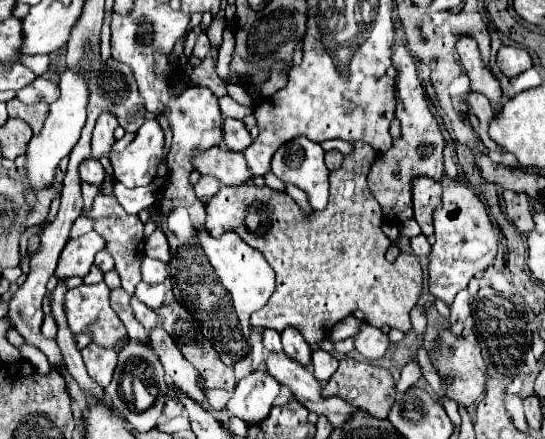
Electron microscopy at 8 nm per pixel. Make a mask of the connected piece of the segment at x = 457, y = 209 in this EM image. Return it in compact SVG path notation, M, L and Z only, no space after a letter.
M444 176L440 182L444 184L444 192L442 208L434 212L436 244L432 248L428 264L430 292L444 304L452 306L456 294L468 286L470 278L476 272L486 270L494 262L500 234L496 232L496 226L490 222L486 206L472 192L472 188L468 188L462 182L452 182L448 176Z

